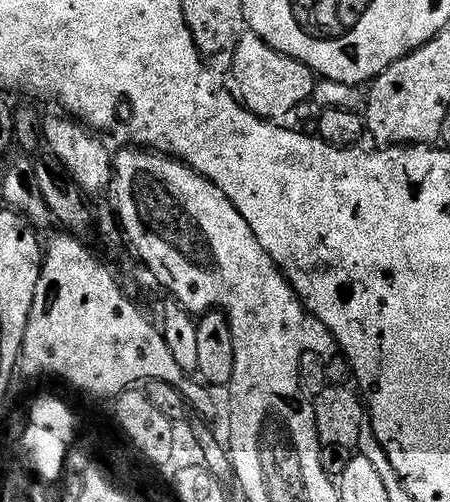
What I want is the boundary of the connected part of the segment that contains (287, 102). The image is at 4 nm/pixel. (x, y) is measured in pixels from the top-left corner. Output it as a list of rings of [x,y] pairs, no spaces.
[[[243,32],[236,46],[236,58],[232,65],[234,84],[241,103],[249,112],[255,112],[263,120],[281,121],[281,116],[289,114],[293,108],[301,106],[314,95],[316,77],[314,71],[284,54],[280,54],[268,42],[264,42],[256,33]]]

